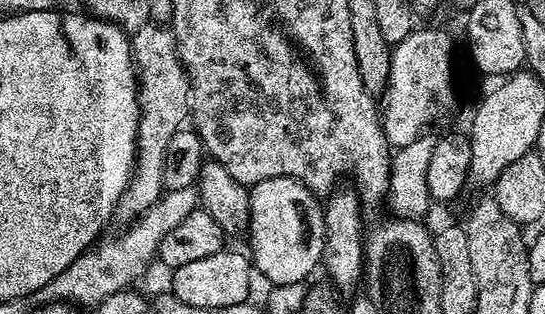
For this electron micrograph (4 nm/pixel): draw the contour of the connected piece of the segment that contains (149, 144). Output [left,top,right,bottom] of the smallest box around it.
[115,23,190,225]

